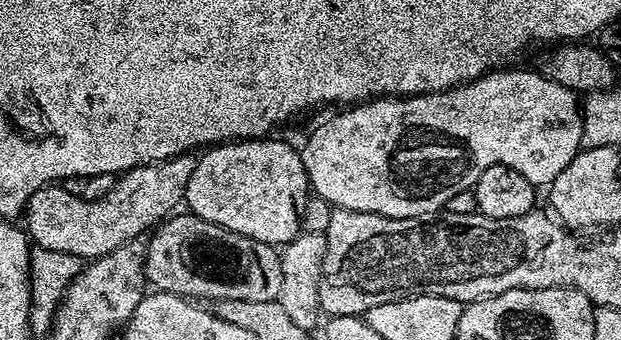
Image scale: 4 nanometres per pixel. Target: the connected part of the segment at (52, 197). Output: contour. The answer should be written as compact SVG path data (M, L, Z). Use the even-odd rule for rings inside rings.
M186 153L164 159L162 163L132 167L114 182L107 194L90 203L67 193L61 185L40 187L25 203L24 230L36 246L48 251L71 253L83 261L98 259L127 241L142 238L166 217L172 216L182 206L187 181L191 181L196 164L197 159Z

